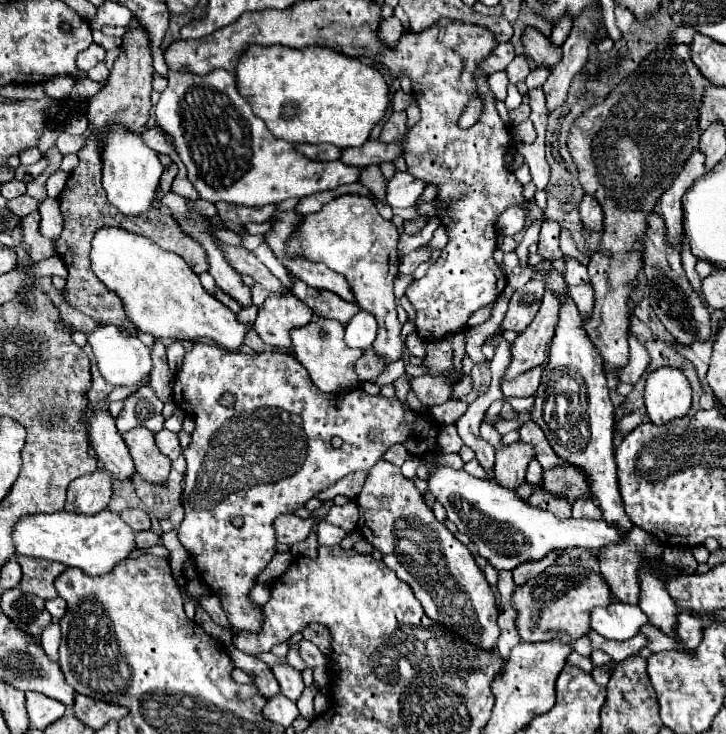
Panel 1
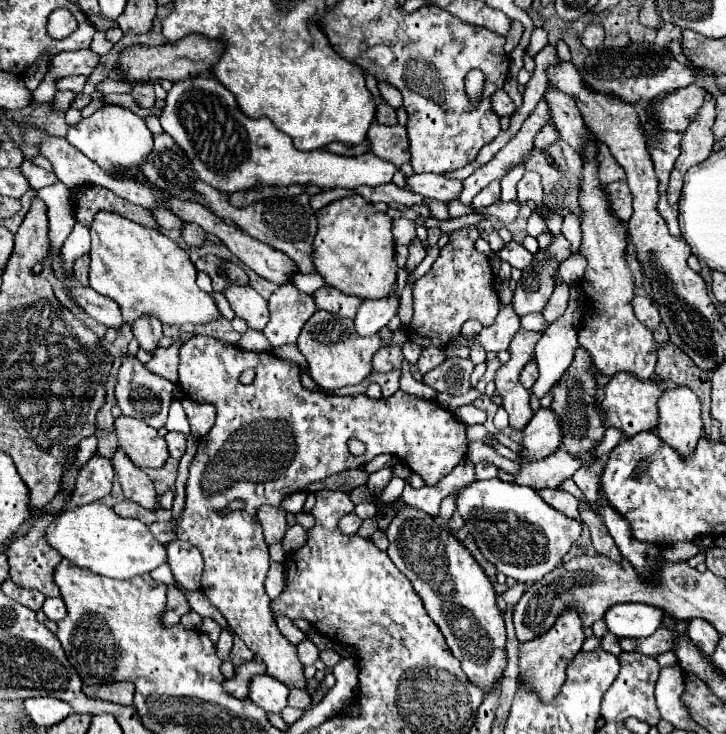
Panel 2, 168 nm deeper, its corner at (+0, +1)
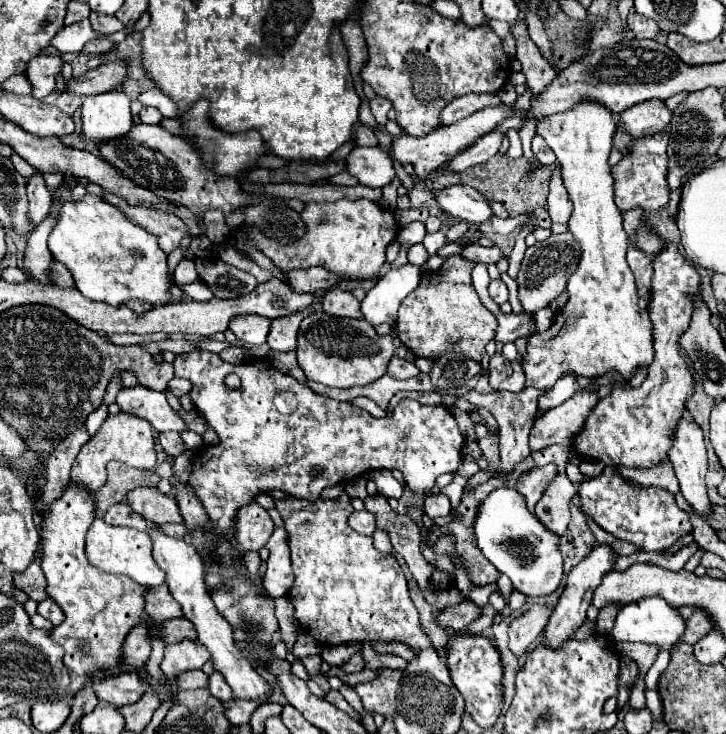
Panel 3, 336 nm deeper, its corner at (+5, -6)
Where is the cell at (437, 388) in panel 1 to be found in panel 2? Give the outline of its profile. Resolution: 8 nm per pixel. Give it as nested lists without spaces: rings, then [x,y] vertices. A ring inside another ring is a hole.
[[[447,358],[443,364],[425,374],[425,384],[435,392],[447,392],[455,396],[465,394],[471,390],[469,376],[473,368],[475,364],[471,358]]]

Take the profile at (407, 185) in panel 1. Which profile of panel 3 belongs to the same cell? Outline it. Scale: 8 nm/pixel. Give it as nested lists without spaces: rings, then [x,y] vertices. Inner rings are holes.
[[[450,185],[438,191],[432,191],[438,207],[458,219],[468,223],[484,223],[492,217],[488,201],[468,185]]]

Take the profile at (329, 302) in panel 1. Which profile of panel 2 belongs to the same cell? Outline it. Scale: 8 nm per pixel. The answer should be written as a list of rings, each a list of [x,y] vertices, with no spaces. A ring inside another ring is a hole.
[[[325,286],[313,296],[315,296],[315,304],[319,310],[327,310],[327,312],[339,314],[343,318],[353,318],[361,304],[361,300],[357,296],[343,294],[341,290],[337,290],[333,286]]]

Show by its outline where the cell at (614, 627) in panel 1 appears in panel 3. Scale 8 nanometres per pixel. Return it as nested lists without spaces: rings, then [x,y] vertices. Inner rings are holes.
[[[654,597],[654,599],[642,599],[638,603],[628,603],[628,607],[622,607],[618,611],[618,615],[616,615],[612,637],[616,641],[656,643],[656,645],[660,645],[660,651],[662,653],[660,653],[660,656],[658,656],[645,676],[646,688],[657,690],[659,676],[662,675],[669,664],[672,645],[682,637],[685,629],[686,621],[680,617],[680,613],[676,609],[668,607],[668,603],[664,603],[664,599]]]

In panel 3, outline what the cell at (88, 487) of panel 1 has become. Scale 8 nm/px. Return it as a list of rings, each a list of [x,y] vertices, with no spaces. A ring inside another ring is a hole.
[[[128,413],[108,415],[102,423],[96,437],[92,437],[78,453],[70,481],[76,483],[76,487],[84,487],[84,491],[96,493],[106,482],[106,463],[110,459],[122,459],[122,463],[132,465],[136,469],[152,469],[156,465],[156,451],[154,451],[154,431],[146,419],[138,419]]]

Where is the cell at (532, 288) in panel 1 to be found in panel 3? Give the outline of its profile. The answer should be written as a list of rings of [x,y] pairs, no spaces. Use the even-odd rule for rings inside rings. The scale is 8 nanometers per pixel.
[[[570,231],[560,233],[560,235],[550,235],[548,239],[528,247],[526,255],[522,259],[522,265],[520,265],[520,273],[516,277],[518,299],[524,307],[524,311],[536,313],[538,309],[548,307],[548,303],[566,289],[566,283],[568,283],[572,271],[578,267],[578,261],[580,261],[580,247],[574,241]]]

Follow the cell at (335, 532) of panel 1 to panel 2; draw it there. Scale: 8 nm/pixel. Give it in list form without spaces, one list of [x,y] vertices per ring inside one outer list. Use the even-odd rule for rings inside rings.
[[[349,512],[347,516],[343,516],[343,518],[339,520],[339,528],[341,528],[341,532],[345,532],[345,534],[355,534],[355,532],[359,530],[361,522],[363,522],[363,520],[361,520],[355,512]]]

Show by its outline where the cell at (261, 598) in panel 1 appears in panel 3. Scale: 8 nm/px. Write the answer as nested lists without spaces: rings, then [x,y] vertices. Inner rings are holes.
[[[276,527],[268,545],[270,557],[268,557],[268,569],[264,575],[264,589],[266,593],[276,599],[284,597],[288,589],[292,587],[294,573],[290,567],[290,551],[288,551],[288,535],[284,527]]]

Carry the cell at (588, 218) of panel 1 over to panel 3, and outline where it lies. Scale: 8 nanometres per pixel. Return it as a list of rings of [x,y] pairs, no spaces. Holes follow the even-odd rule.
[[[666,131],[656,133],[652,137],[636,139],[632,145],[632,153],[612,167],[612,177],[614,177],[614,187],[616,187],[616,205],[622,213],[634,207],[642,207],[648,215],[652,215],[668,205],[668,185],[666,185],[668,139],[670,135]]]

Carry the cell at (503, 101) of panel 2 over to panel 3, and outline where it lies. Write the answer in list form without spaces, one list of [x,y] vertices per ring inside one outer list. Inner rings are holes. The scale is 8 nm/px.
[[[464,95],[454,99],[446,111],[442,111],[442,123],[452,125],[464,117],[470,117],[476,111],[482,111],[486,107],[498,107],[502,105],[498,95]]]

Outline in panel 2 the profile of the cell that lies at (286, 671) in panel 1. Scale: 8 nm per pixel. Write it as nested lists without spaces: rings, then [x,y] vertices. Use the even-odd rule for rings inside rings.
[[[291,688],[289,690],[289,702],[287,702],[291,708],[299,708],[299,710],[311,710],[311,696],[309,692],[305,690],[299,690],[299,688]]]

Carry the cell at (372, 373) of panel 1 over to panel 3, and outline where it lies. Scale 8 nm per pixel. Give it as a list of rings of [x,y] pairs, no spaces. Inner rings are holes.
[[[394,355],[394,357],[390,359],[388,371],[386,371],[386,375],[394,377],[394,379],[410,379],[410,377],[414,377],[414,375],[418,375],[418,373],[420,373],[420,371],[418,371],[418,367],[416,367],[414,363],[404,361],[404,359],[400,359],[398,355]]]

